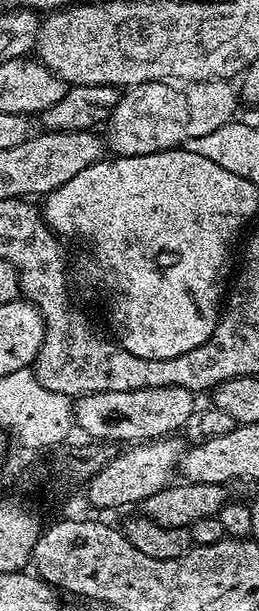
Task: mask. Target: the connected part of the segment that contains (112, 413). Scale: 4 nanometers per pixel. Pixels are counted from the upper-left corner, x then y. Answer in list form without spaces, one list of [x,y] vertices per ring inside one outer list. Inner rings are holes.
[[[181,387],[134,389],[126,393],[90,393],[81,395],[74,403],[74,423],[96,441],[117,439],[120,445],[131,445],[150,439],[175,436],[193,422],[197,414],[197,396]]]

